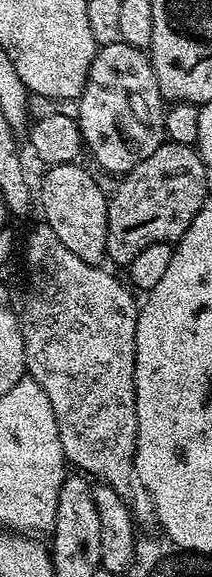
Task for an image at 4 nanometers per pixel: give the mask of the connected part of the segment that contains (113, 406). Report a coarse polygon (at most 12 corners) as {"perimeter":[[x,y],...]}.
{"perimeter":[[25,238],[28,377],[66,463],[115,488],[138,527],[138,299]]}

